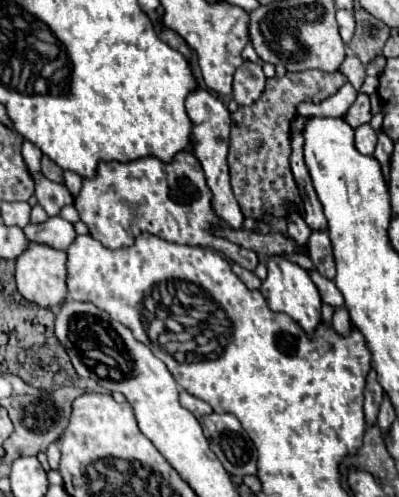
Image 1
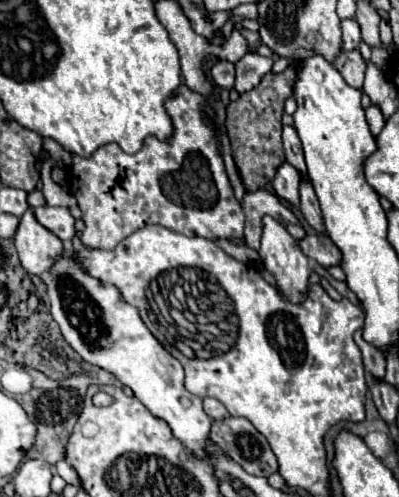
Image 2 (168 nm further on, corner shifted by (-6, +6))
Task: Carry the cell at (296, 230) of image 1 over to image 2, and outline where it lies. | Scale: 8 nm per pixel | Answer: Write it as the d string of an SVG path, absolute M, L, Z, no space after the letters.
M282 162L282 166L278 168L274 180L272 180L272 188L276 192L276 196L288 200L290 204L298 206L298 186L300 186L300 174L298 170L288 164L288 162Z

